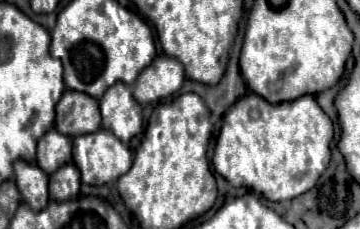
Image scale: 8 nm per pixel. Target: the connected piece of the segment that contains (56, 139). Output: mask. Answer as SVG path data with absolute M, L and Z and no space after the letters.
M57 129L47 131L37 143L37 163L45 173L53 173L61 165L71 163L71 137L57 133Z

